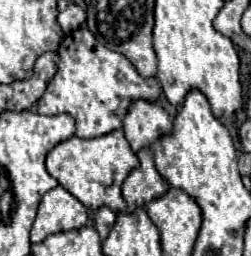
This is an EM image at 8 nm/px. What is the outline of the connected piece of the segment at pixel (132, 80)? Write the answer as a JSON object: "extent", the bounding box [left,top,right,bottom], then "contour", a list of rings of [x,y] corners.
{"extent":[38,29,160,139],"contour":[[[88,29],[68,33],[58,49],[58,55],[58,71],[48,83],[44,97],[38,101],[38,113],[72,115],[76,121],[76,137],[90,139],[122,129],[122,117],[126,117],[126,109],[134,101],[158,101],[160,97],[160,81],[156,77],[140,77],[124,55],[100,45]]]}

